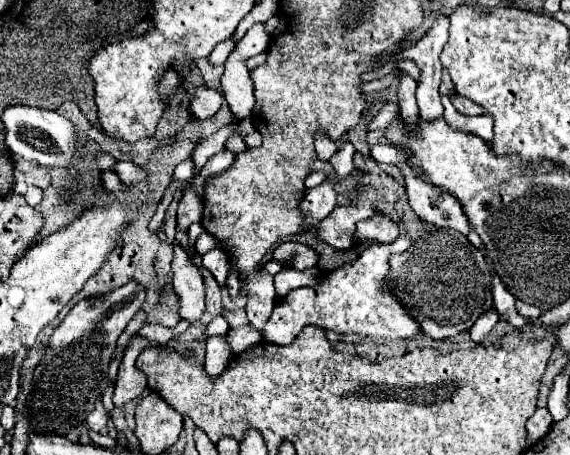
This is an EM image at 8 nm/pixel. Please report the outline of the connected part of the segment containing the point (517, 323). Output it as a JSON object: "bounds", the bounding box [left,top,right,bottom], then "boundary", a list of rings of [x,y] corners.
{"bounds":[493,270,527,328],"boundary":[[[493,270],[493,300],[495,300],[495,308],[497,308],[499,316],[505,318],[513,328],[523,328],[527,324],[527,318],[519,316],[519,312],[515,310],[513,294],[503,286],[503,282],[495,270]]]}

